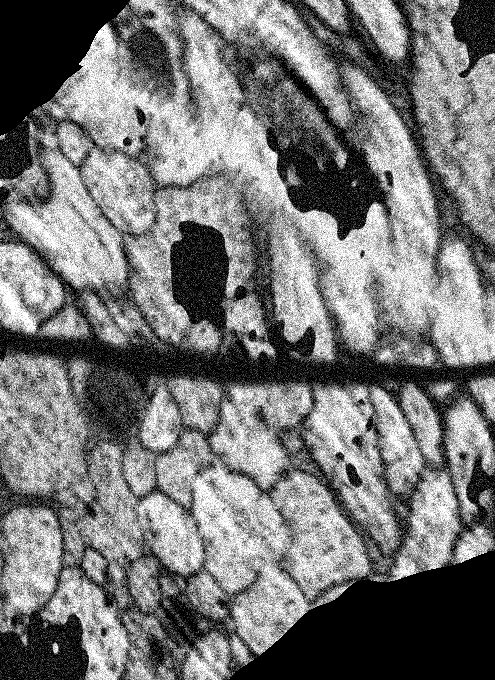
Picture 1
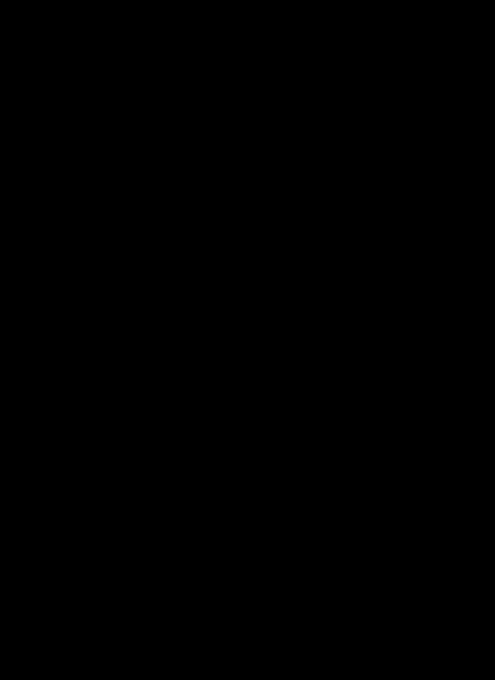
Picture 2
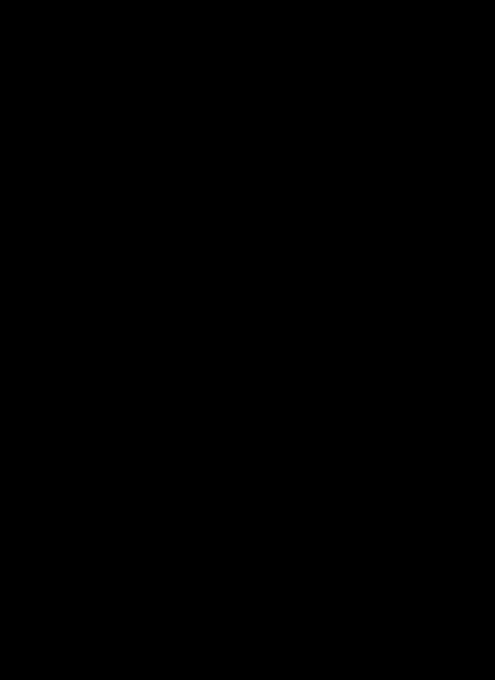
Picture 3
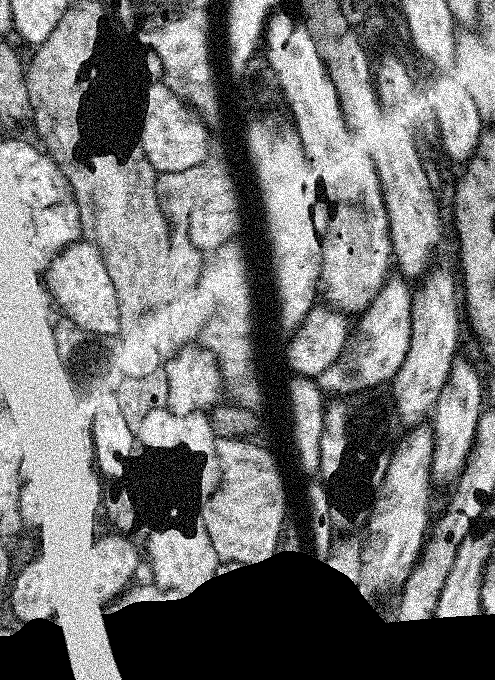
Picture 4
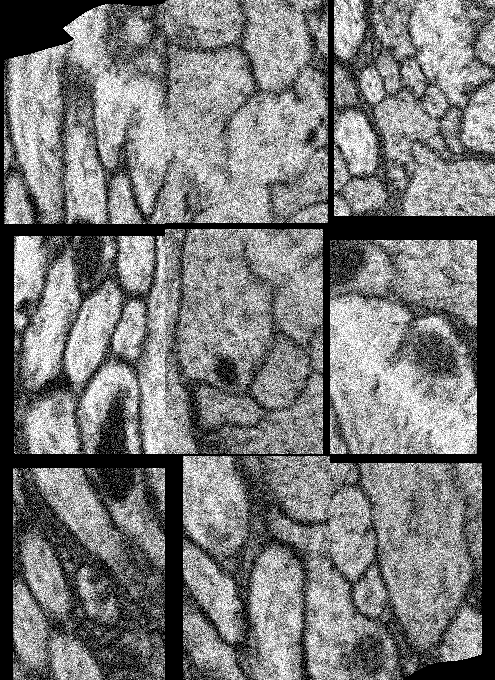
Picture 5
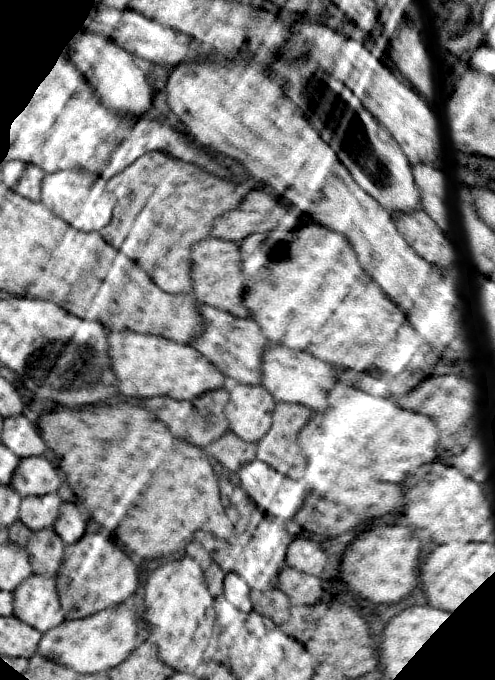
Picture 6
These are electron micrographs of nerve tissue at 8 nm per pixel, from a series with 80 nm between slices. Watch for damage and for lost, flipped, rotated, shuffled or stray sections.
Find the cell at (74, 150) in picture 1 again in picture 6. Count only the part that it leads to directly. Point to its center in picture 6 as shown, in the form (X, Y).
(25, 177)

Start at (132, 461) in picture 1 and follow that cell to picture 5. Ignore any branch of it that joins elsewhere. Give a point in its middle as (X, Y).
(364, 194)

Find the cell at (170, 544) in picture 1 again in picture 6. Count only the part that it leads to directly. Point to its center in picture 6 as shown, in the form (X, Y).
(273, 492)

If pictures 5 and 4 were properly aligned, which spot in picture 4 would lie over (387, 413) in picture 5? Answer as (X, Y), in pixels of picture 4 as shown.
(113, 227)

